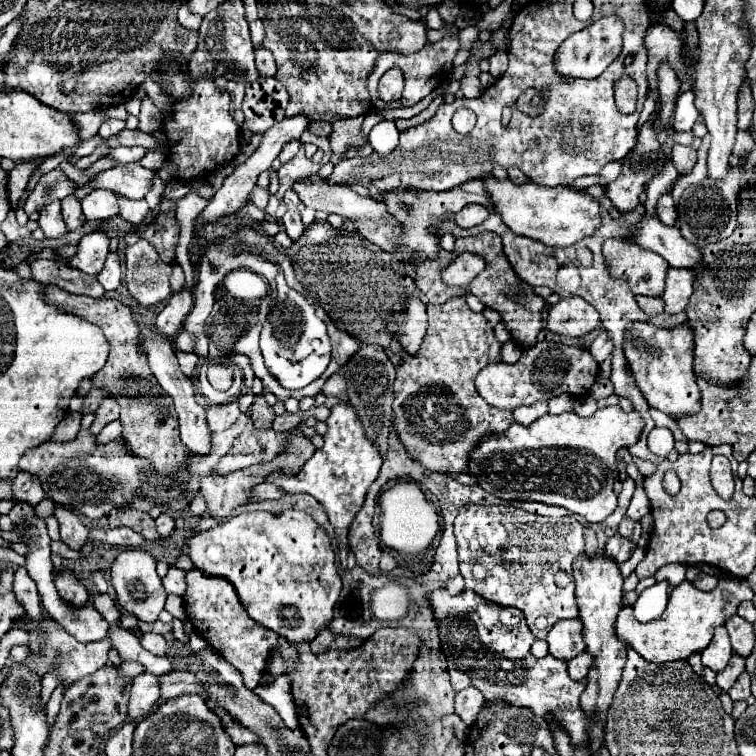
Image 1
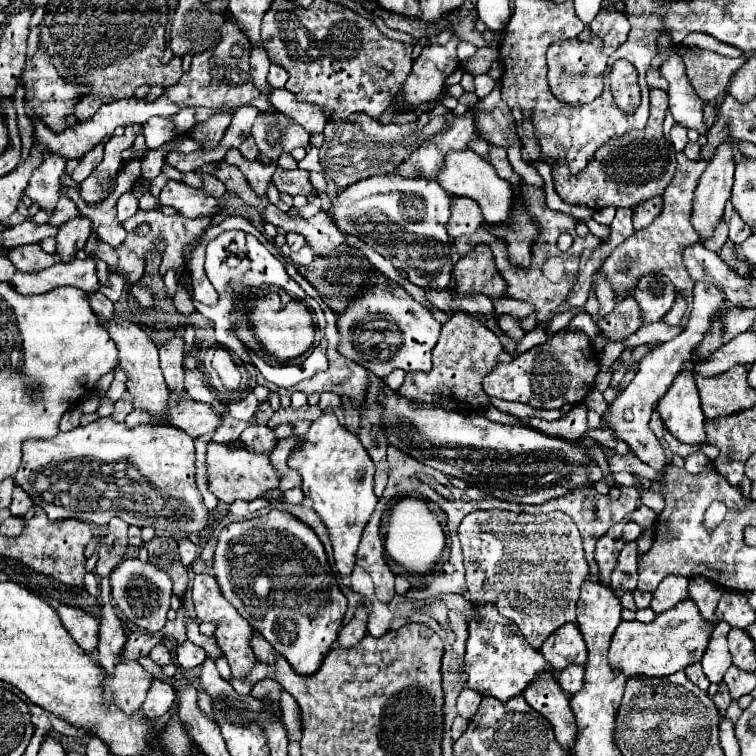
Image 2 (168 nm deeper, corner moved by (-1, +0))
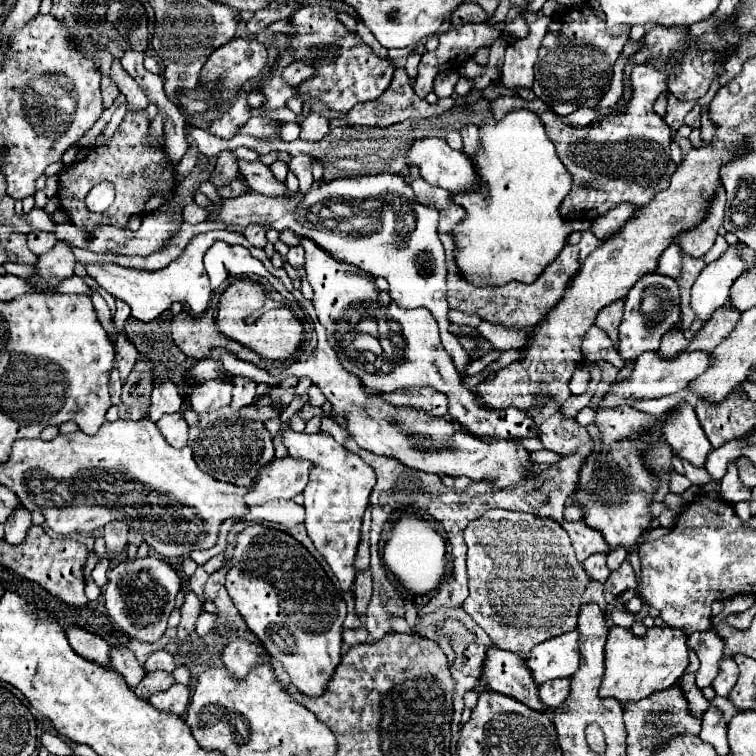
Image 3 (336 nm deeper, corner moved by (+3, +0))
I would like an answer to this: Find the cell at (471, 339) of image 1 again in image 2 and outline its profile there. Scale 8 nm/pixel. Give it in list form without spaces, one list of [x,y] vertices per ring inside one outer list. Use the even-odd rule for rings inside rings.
[[[454,311],[442,325],[440,339],[434,347],[432,371],[406,373],[398,393],[414,403],[432,405],[452,413],[482,413],[490,405],[490,397],[482,389],[482,379],[494,369],[504,347],[494,331],[490,331],[476,313]]]

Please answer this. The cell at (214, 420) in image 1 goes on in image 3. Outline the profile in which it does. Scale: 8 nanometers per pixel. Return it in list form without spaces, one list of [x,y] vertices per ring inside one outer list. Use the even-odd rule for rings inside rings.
[[[180,413],[164,415],[158,421],[158,429],[164,435],[164,439],[168,441],[168,445],[172,445],[176,449],[182,449],[188,443],[188,425]]]

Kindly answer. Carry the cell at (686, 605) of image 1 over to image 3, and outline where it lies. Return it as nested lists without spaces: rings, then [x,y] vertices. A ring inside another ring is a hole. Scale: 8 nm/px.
[[[612,627],[606,639],[606,673],[600,687],[600,697],[616,699],[620,707],[636,703],[656,691],[668,689],[688,667],[686,635],[672,627],[652,627],[644,637],[632,635],[622,627]]]

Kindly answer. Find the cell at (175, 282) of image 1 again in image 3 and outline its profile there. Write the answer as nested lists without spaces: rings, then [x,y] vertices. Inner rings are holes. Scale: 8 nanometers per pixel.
[[[186,311],[178,313],[172,319],[172,339],[186,357],[192,357],[196,361],[206,359],[216,347],[226,347],[228,353],[234,353],[242,361],[250,361],[264,369],[272,367],[272,361],[256,355],[252,349],[236,343],[234,339],[220,335],[210,313],[200,319],[188,315]]]

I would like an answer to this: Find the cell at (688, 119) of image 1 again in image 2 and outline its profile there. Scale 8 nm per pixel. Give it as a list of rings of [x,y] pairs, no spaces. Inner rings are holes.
[[[674,123],[674,127],[670,129],[670,139],[674,143],[674,149],[682,151],[686,147],[686,143],[688,143],[688,129],[684,125],[680,125],[680,123]]]

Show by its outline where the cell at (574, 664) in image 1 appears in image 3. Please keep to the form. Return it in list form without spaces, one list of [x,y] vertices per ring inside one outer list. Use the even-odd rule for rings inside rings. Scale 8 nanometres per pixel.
[[[556,679],[556,681],[548,681],[544,683],[540,689],[538,689],[538,695],[540,695],[540,701],[550,709],[554,711],[560,703],[564,703],[564,699],[568,697],[568,691],[570,691],[570,681],[568,679]]]

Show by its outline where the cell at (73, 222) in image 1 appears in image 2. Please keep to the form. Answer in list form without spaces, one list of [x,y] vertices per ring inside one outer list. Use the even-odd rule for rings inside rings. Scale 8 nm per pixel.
[[[84,215],[74,217],[70,221],[66,221],[64,225],[58,227],[58,257],[60,261],[70,261],[74,259],[76,251],[80,251],[86,243],[86,239],[92,233],[92,221]]]

